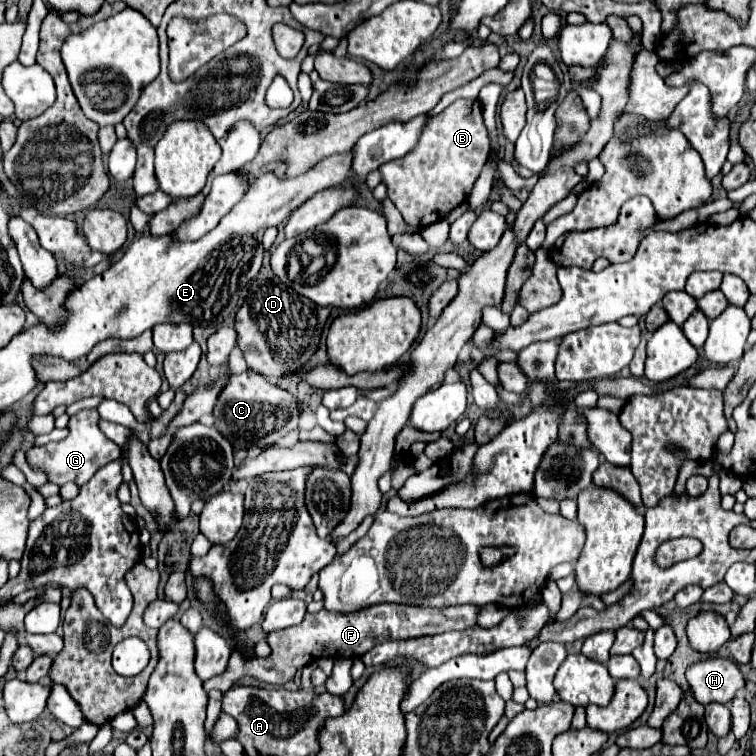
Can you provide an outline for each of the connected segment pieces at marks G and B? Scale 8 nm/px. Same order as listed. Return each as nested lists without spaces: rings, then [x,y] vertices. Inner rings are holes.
[[[83,409],[75,413],[69,419],[69,435],[57,443],[47,443],[43,447],[33,447],[27,451],[27,461],[33,469],[43,471],[49,479],[49,483],[65,485],[69,481],[83,485],[87,483],[103,465],[109,461],[115,461],[121,457],[121,447],[105,437],[105,433],[99,429],[99,413],[97,409]]]
[[[459,99],[451,103],[451,107],[435,115],[431,121],[427,121],[415,149],[405,157],[389,161],[381,167],[389,199],[401,211],[407,225],[411,229],[417,229],[413,233],[393,235],[393,245],[411,255],[427,255],[429,247],[419,231],[431,223],[445,219],[451,209],[467,201],[471,187],[488,157],[489,138],[478,100]]]

